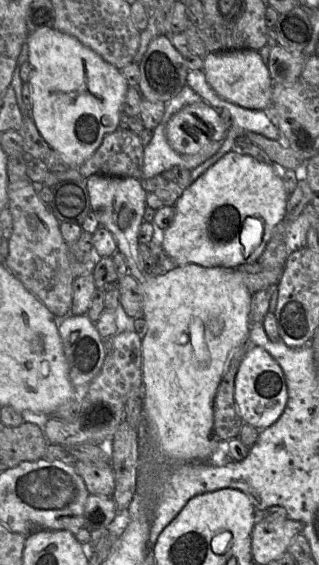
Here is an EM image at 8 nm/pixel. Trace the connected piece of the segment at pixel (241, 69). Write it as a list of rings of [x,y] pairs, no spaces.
[[[240,49],[208,53],[204,57],[203,71],[209,85],[229,102],[259,110],[265,110],[271,103],[274,81],[258,50]]]

